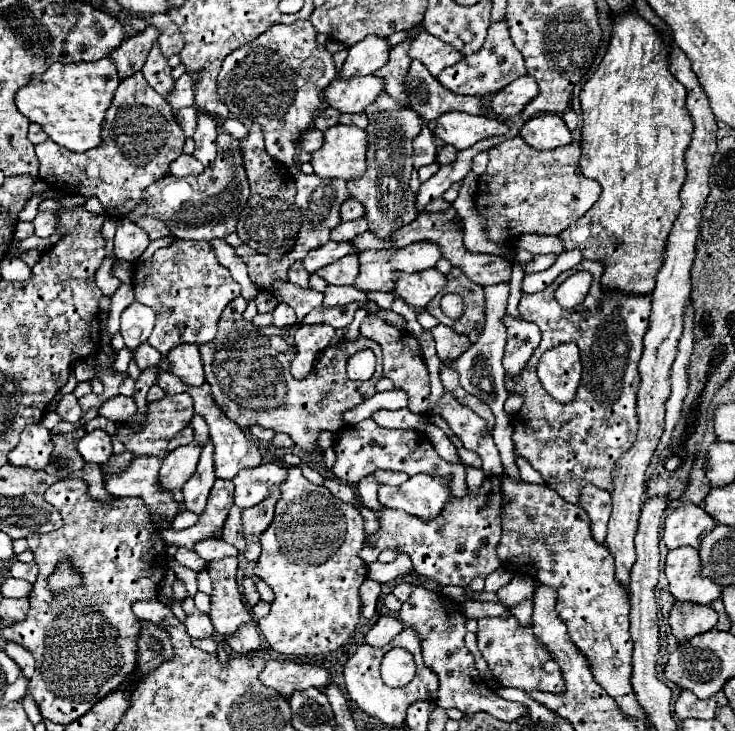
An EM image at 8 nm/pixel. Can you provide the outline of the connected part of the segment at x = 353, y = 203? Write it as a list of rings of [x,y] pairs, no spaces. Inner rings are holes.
[[[347,198],[343,204],[341,204],[341,222],[347,222],[347,220],[357,220],[363,216],[363,206],[357,202],[357,200],[351,200]]]

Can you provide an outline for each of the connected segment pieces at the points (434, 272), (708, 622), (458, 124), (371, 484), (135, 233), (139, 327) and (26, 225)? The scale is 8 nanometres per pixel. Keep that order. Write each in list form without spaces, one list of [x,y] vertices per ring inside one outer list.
[[[429,268],[425,272],[415,272],[415,274],[397,272],[393,294],[411,304],[413,308],[421,310],[445,286],[447,286],[447,276],[441,274],[437,268]]]
[[[675,602],[671,608],[671,630],[679,642],[691,640],[697,634],[713,630],[717,624],[717,614],[711,606]]]
[[[447,112],[439,116],[437,120],[429,122],[429,128],[435,136],[443,138],[445,144],[455,146],[457,150],[471,148],[473,144],[493,138],[493,136],[503,136],[509,132],[509,124],[493,118],[493,116],[471,116],[471,114],[461,114],[461,112]]]
[[[365,478],[365,480],[361,480],[361,482],[357,484],[357,492],[359,492],[361,502],[363,502],[367,508],[375,510],[375,512],[383,510],[381,502],[377,500],[377,488],[379,488],[379,484],[377,484],[375,480],[371,480],[371,478]]]
[[[119,220],[115,234],[115,256],[119,260],[135,262],[147,248],[149,238],[143,228],[129,220]]]
[[[133,302],[121,314],[121,336],[127,348],[137,348],[147,340],[155,324],[155,312],[145,304]]]
[[[17,222],[15,232],[13,232],[13,236],[15,236],[17,240],[29,238],[29,236],[33,236],[33,234],[35,234],[35,228],[33,228],[33,224],[31,224],[31,222]]]

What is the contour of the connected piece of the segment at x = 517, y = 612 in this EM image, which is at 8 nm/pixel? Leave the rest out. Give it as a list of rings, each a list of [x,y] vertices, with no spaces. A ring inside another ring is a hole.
[[[525,600],[523,604],[517,604],[515,608],[511,608],[509,610],[517,620],[519,620],[519,624],[521,626],[529,626],[531,624],[531,612],[533,612],[533,602],[531,600]]]

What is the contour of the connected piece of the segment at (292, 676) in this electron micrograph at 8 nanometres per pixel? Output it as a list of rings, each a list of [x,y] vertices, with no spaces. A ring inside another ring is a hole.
[[[269,660],[259,680],[277,690],[283,698],[289,698],[297,690],[325,688],[331,678],[323,666],[315,666],[301,660]]]

